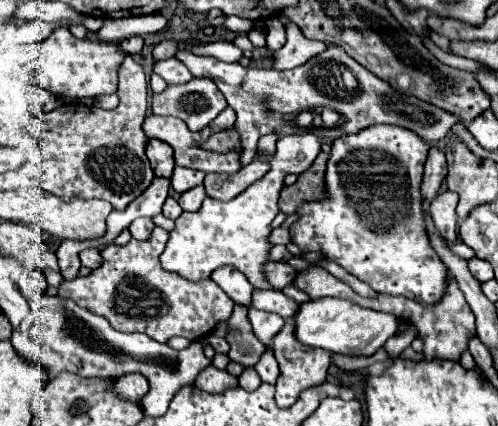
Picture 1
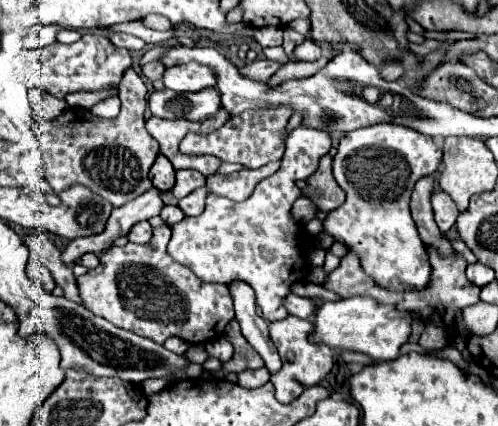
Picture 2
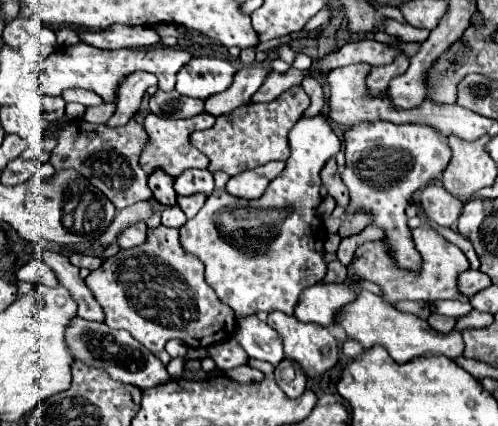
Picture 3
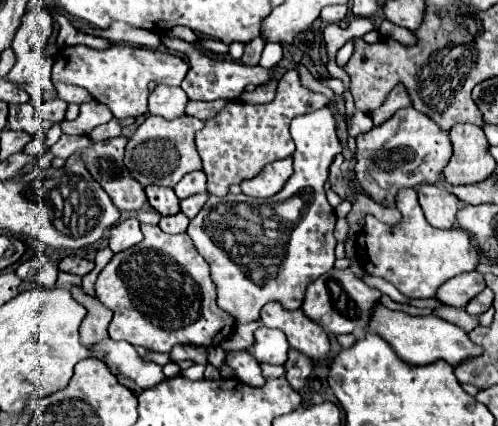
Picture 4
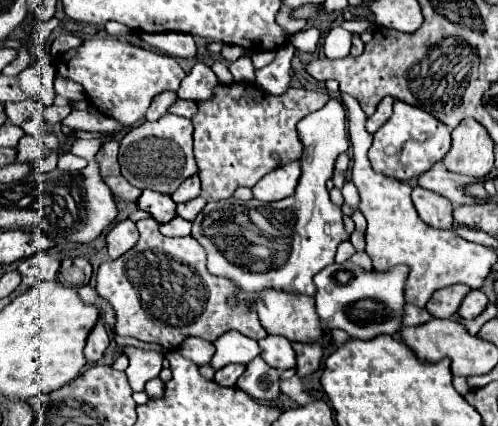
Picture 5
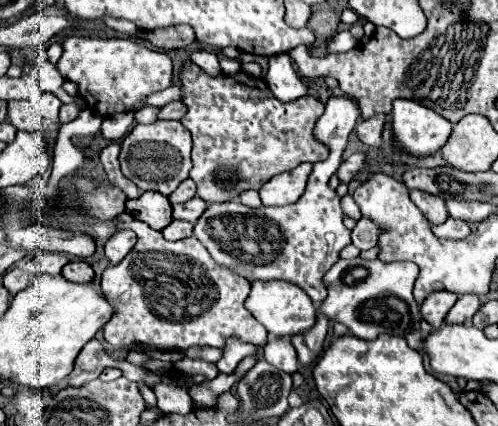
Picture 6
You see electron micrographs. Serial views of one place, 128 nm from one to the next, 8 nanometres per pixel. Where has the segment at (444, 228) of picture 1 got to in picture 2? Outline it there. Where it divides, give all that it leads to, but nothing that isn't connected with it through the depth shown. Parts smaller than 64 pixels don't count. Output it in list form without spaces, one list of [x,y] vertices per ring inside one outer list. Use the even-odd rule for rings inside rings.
[[[442,190],[432,192],[430,202],[432,202],[432,210],[434,210],[434,220],[436,220],[438,228],[440,228],[440,232],[448,232],[454,226],[458,214],[460,214],[458,208],[456,208],[456,204]]]

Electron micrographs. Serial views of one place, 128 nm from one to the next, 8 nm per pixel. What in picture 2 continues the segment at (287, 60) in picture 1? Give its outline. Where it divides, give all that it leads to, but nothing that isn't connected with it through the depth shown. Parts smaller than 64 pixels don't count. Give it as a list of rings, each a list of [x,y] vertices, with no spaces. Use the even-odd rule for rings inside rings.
[[[306,38],[306,42],[300,44],[300,46],[296,48],[296,56],[298,56],[300,60],[306,60],[306,62],[314,62],[314,60],[318,60],[320,54],[322,54],[320,46],[314,44],[310,38]],[[260,60],[260,62],[250,62],[246,66],[240,68],[240,74],[254,80],[254,82],[268,82],[270,76],[280,68],[278,62],[270,62],[270,60]]]

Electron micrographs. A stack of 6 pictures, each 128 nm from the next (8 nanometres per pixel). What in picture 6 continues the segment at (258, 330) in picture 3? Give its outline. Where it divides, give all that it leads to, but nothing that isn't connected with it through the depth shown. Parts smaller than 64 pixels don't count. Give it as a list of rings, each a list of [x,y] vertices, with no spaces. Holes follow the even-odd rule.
[[[270,338],[268,344],[264,346],[264,358],[268,364],[276,366],[282,372],[294,374],[298,370],[298,356],[296,350],[290,342],[282,338]]]

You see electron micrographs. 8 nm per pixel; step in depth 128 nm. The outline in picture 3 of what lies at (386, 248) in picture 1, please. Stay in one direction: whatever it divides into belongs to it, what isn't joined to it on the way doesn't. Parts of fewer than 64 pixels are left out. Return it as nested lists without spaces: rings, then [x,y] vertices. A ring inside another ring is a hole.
[[[360,122],[344,134],[346,170],[342,180],[350,190],[346,214],[356,210],[372,212],[374,224],[386,230],[386,242],[402,268],[418,270],[420,254],[416,252],[404,214],[408,196],[438,178],[452,158],[450,146],[440,138],[436,128],[426,124],[392,124],[392,122]]]

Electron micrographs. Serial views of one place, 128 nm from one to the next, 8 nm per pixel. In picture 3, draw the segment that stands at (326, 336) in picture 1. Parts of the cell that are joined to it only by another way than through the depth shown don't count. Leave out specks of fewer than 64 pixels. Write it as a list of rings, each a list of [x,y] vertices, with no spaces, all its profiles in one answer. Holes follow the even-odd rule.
[[[362,290],[354,304],[348,304],[346,308],[342,308],[342,312],[338,316],[338,324],[342,324],[348,338],[358,340],[364,348],[372,348],[376,344],[384,346],[398,364],[406,364],[406,362],[426,356],[426,354],[442,354],[450,360],[456,360],[464,350],[460,332],[454,330],[448,334],[440,334],[434,328],[430,328],[430,324],[426,320],[422,320],[414,314],[396,310],[384,298],[380,298],[368,290]]]

